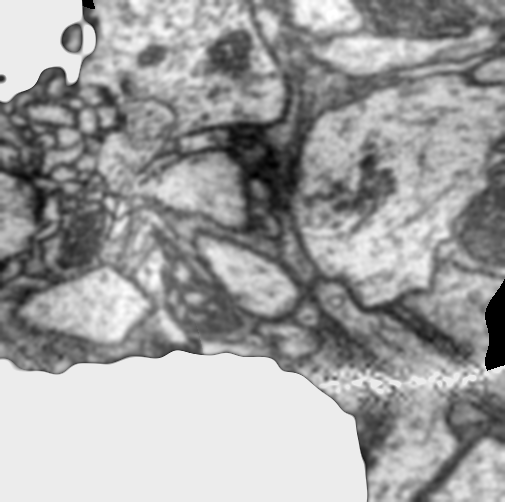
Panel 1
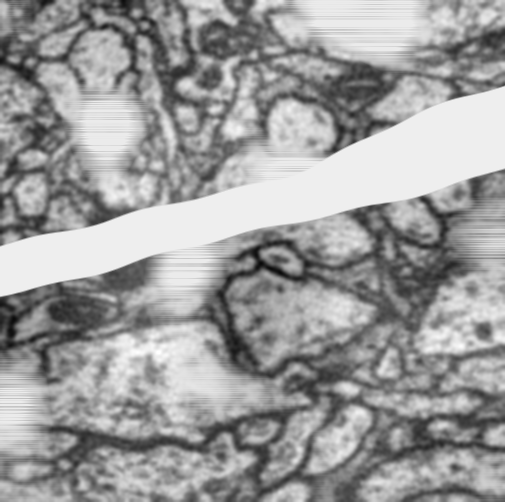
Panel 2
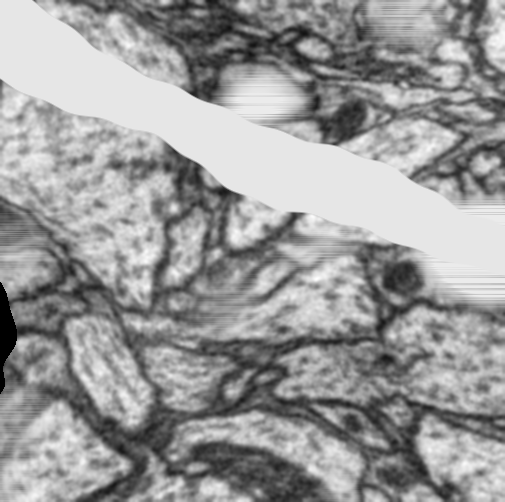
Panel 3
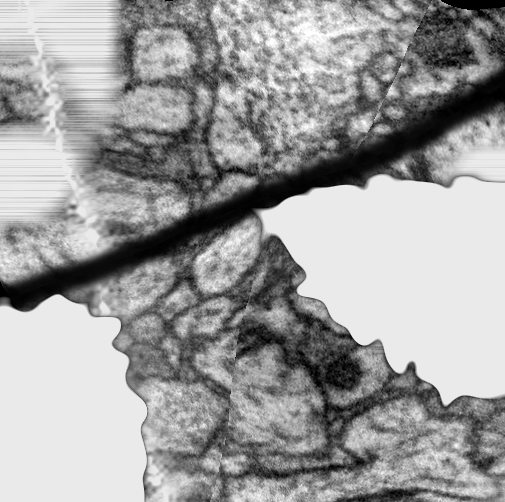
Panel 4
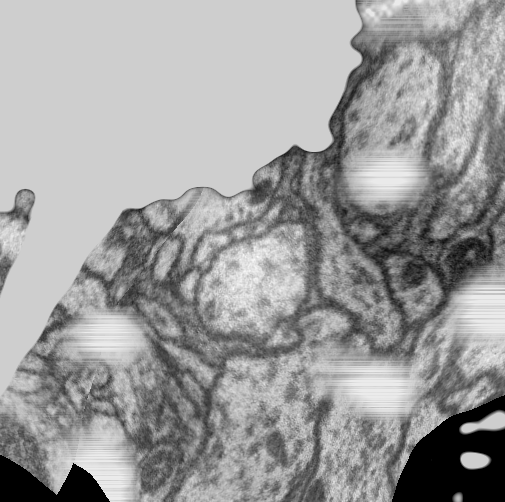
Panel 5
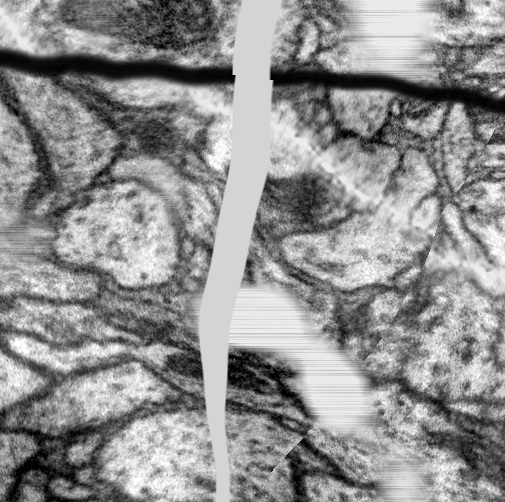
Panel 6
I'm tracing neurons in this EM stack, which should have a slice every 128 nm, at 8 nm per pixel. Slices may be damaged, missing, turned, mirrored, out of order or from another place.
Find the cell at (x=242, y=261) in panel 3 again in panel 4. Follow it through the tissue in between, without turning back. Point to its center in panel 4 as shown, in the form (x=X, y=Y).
(x=181, y=298)

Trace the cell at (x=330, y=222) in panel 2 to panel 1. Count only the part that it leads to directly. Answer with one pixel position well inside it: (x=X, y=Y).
(x=100, y=307)

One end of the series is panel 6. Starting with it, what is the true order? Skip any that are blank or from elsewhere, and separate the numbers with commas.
6, 5, 2, 3, 4, 1

